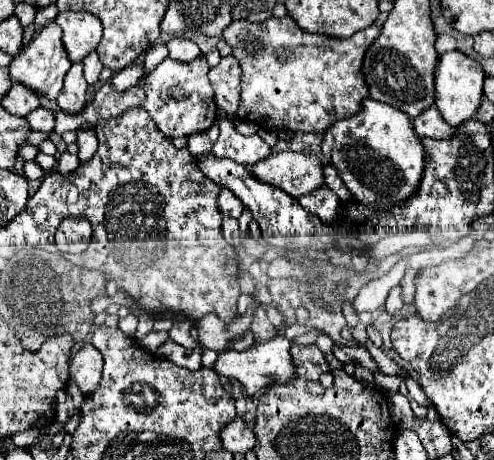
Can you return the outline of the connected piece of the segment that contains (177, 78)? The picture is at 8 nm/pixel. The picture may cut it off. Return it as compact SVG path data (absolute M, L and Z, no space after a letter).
M197 57L191 63L181 63L173 59L163 59L149 75L143 75L137 85L127 89L125 93L117 93L111 85L103 85L97 95L95 103L89 103L81 113L71 115L57 111L57 123L55 123L55 133L63 135L67 131L81 129L85 125L97 125L101 119L117 119L131 107L141 107L145 109L157 123L159 131L173 139L173 137L189 137L201 131L207 131L213 125L213 87L211 81L207 79L209 73L209 63L205 57Z

